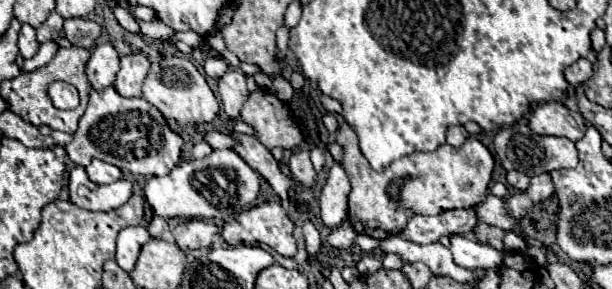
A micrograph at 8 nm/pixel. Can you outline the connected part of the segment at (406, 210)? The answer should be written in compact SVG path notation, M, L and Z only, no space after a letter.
M342 123L338 133L336 133L336 143L342 147L342 167L350 179L350 185L352 185L352 191L348 195L348 217L350 217L350 223L352 227L358 231L358 233L364 233L364 235L370 235L370 237L376 237L376 239L386 239L388 233L398 233L404 223L420 213L420 215L438 215L442 211L448 211L448 209L470 209L478 203L482 203L488 195L488 183L492 179L492 169L494 169L494 157L492 153L474 137L468 137L464 141L462 147L458 149L452 149L450 145L440 145L436 151L432 153L412 153L412 155L406 155L398 161L394 161L386 171L382 173L376 173L370 163L366 161L366 157L362 155L360 147L358 147L358 139L354 135L354 131L350 129L348 123Z

